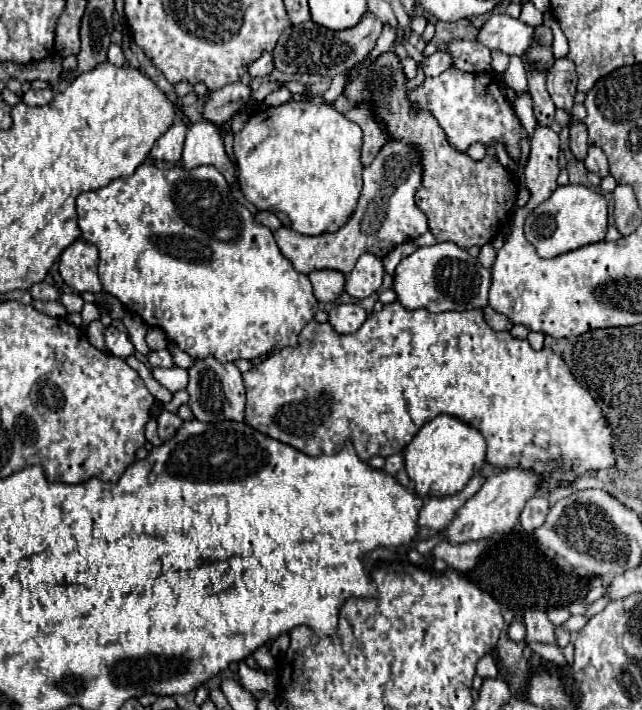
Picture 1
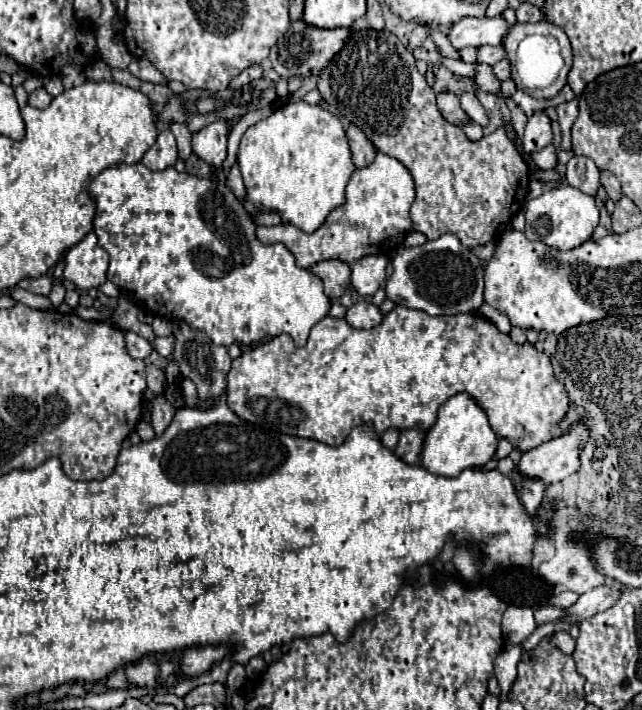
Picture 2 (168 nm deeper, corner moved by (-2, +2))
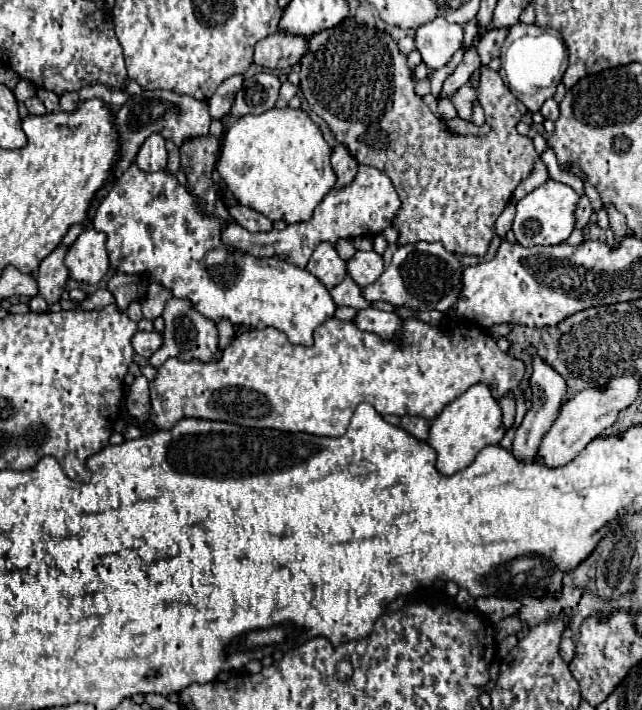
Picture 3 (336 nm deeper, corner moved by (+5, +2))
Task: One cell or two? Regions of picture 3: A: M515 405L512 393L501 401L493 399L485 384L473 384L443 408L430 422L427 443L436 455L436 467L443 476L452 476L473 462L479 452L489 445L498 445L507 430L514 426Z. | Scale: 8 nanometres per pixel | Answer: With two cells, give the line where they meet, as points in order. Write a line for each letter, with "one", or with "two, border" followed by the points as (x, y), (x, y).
A: two, border (499, 401), (500, 421), (506, 430)

